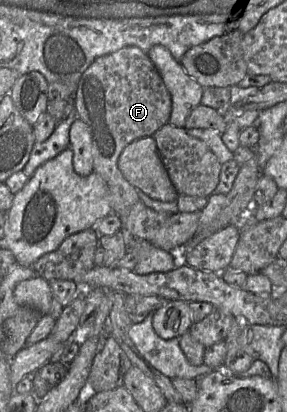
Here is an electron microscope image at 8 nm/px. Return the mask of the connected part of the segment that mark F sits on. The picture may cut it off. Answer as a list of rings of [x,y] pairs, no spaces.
[[[126,46],[96,58],[89,65],[78,81],[74,103],[77,116],[87,125],[91,136],[93,171],[107,184],[112,212],[126,216],[140,198],[120,172],[118,158],[132,141],[152,136],[168,123],[171,95],[147,54],[139,47]]]

